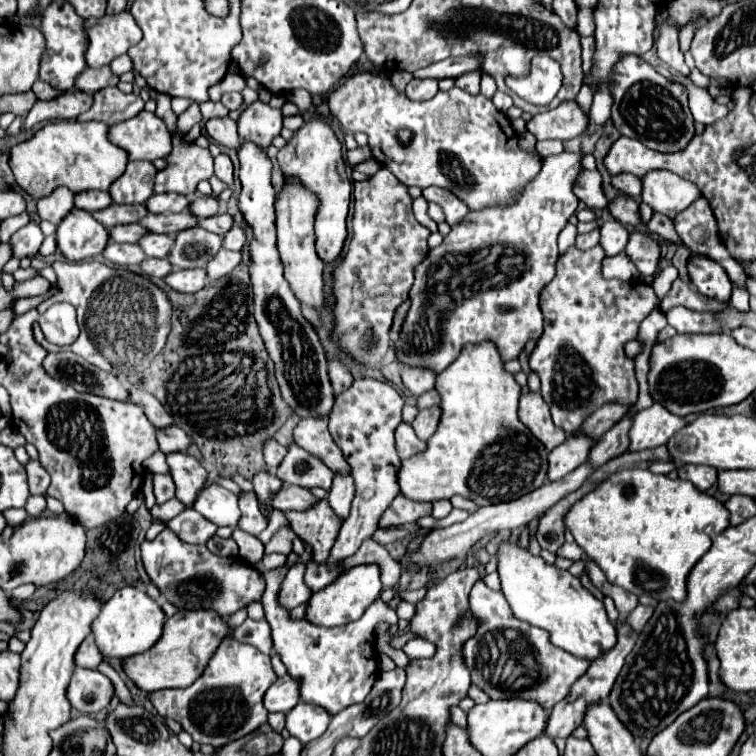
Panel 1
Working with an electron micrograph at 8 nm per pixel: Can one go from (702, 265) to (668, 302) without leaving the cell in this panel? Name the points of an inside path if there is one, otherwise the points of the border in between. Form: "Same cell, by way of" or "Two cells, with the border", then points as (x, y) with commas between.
Two cells, with the border (690, 281), (704, 296), (716, 298), (716, 300), (729, 303)

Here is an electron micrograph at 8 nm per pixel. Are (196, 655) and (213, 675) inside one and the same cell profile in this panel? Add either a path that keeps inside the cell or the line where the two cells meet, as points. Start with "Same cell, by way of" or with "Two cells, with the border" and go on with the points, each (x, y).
Two cells, with the border (147, 695), (166, 688), (185, 688), (193, 684), (203, 674), (205, 667), (214, 657), (215, 651), (218, 651), (223, 639), (226, 639), (229, 635)

